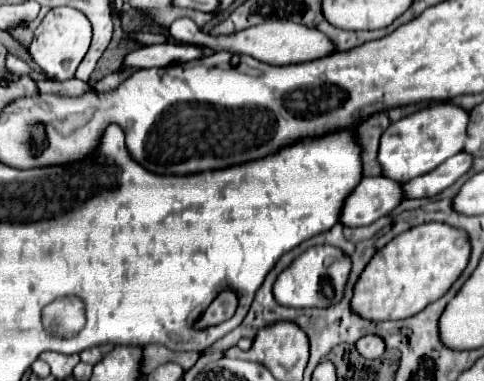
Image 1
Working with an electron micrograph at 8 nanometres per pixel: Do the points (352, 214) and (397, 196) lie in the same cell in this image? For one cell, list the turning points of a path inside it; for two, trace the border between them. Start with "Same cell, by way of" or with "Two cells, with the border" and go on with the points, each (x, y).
Same cell, by way of (353, 209), (374, 215)

